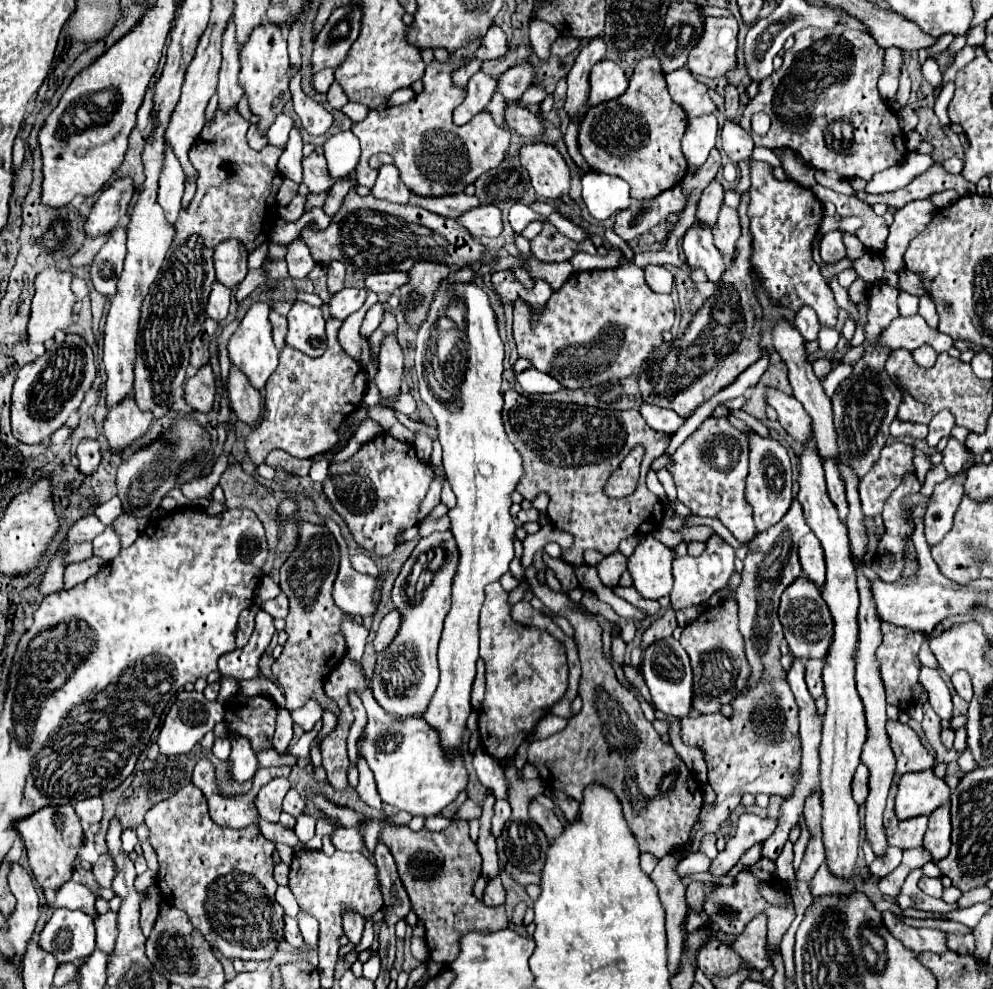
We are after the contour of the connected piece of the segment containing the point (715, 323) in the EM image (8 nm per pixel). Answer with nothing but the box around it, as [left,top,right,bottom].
[639,190,763,416]

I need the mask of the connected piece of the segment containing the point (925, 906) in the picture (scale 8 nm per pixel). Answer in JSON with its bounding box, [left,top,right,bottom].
[897,868,959,914]

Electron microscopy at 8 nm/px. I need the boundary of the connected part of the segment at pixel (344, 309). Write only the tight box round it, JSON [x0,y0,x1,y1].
[329,288,367,320]

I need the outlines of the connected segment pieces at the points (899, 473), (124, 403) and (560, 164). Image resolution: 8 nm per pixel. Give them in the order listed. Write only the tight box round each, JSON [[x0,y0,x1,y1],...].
[[859,442,915,518],[105,396,153,450],[519,142,571,200]]

